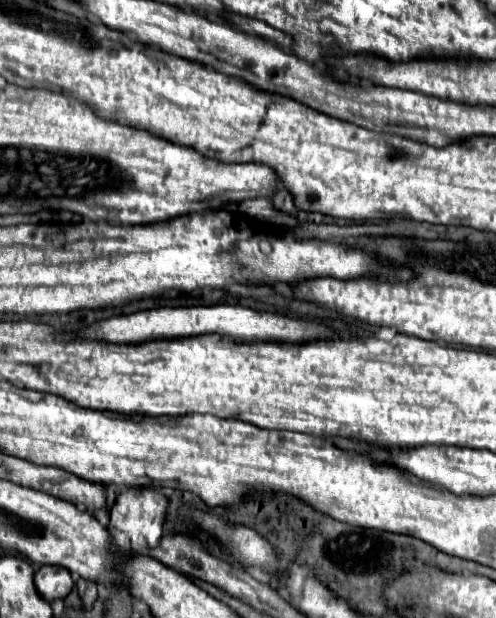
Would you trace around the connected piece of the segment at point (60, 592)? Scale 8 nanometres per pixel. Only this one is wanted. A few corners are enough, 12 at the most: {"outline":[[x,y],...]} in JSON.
{"outline":[[44,564],[34,584],[44,600],[66,598],[74,586],[66,568]]}

